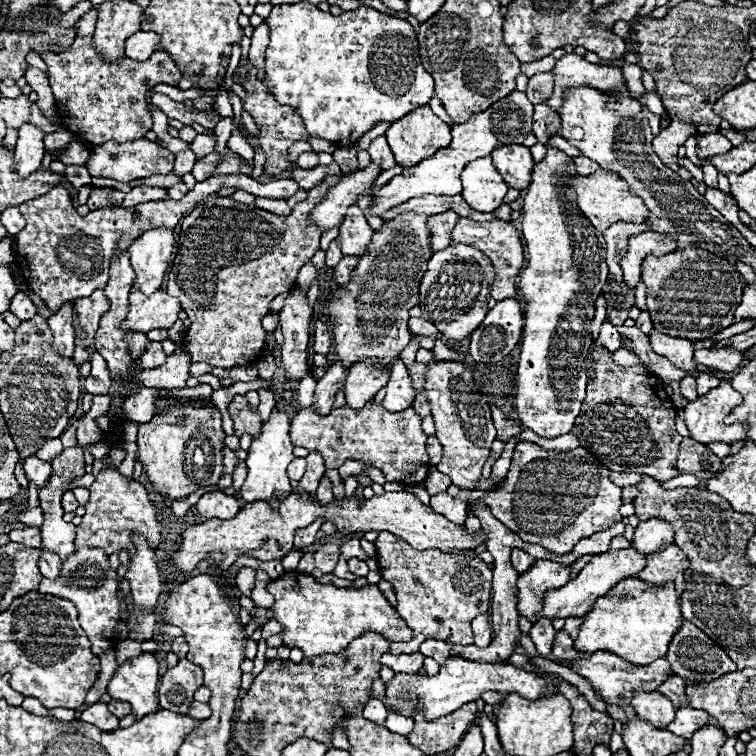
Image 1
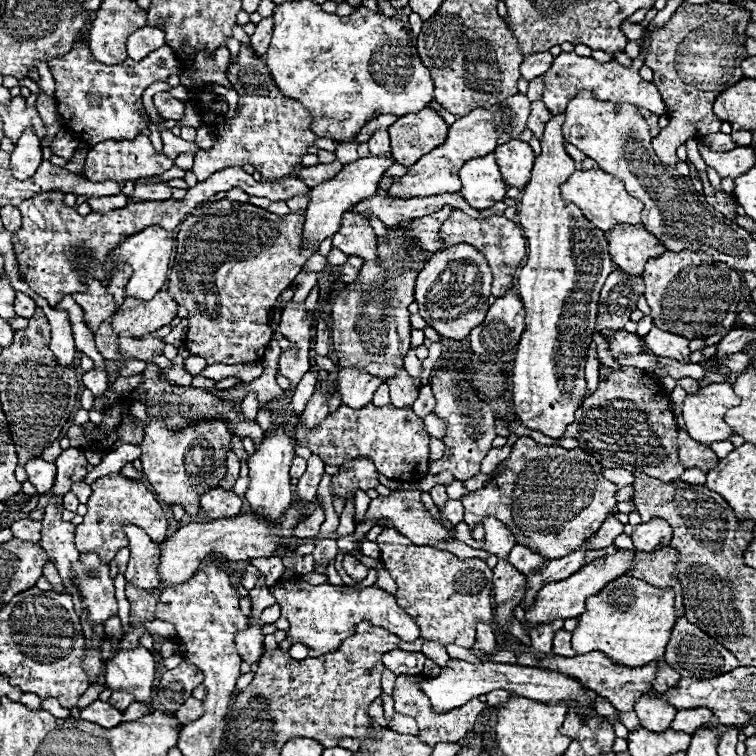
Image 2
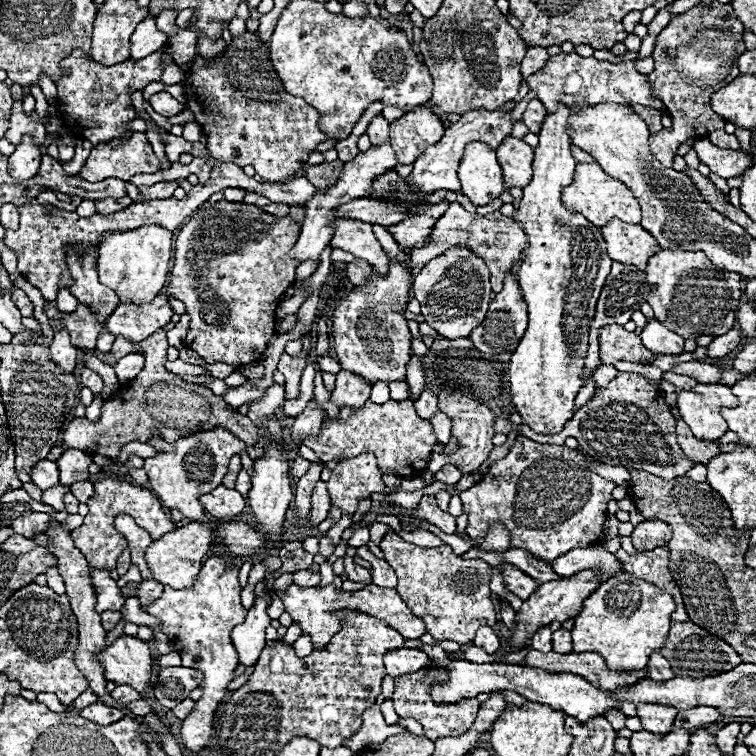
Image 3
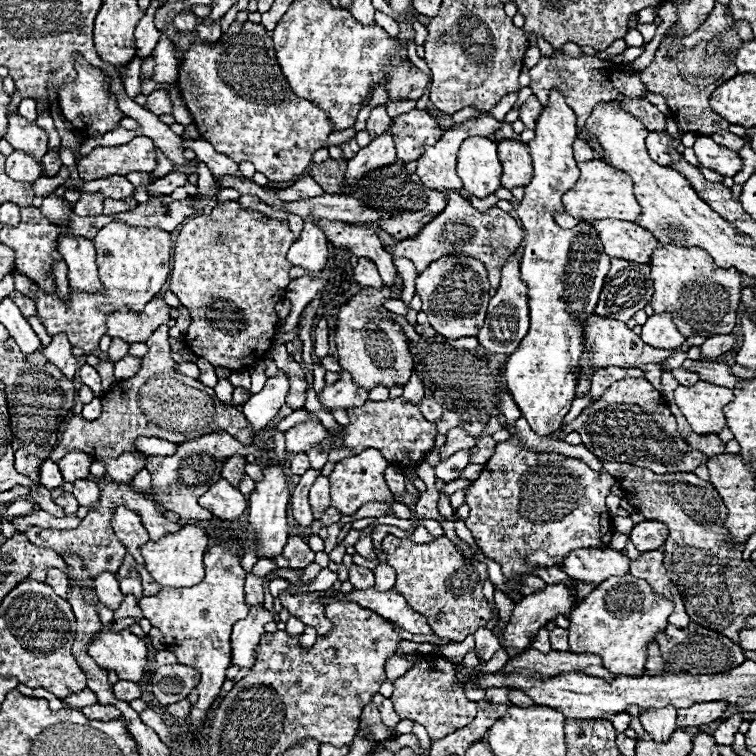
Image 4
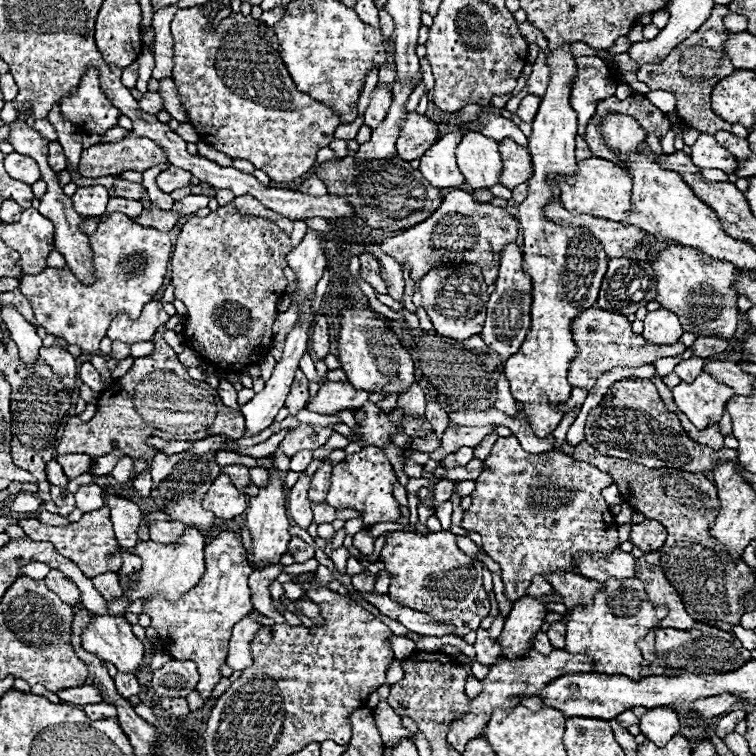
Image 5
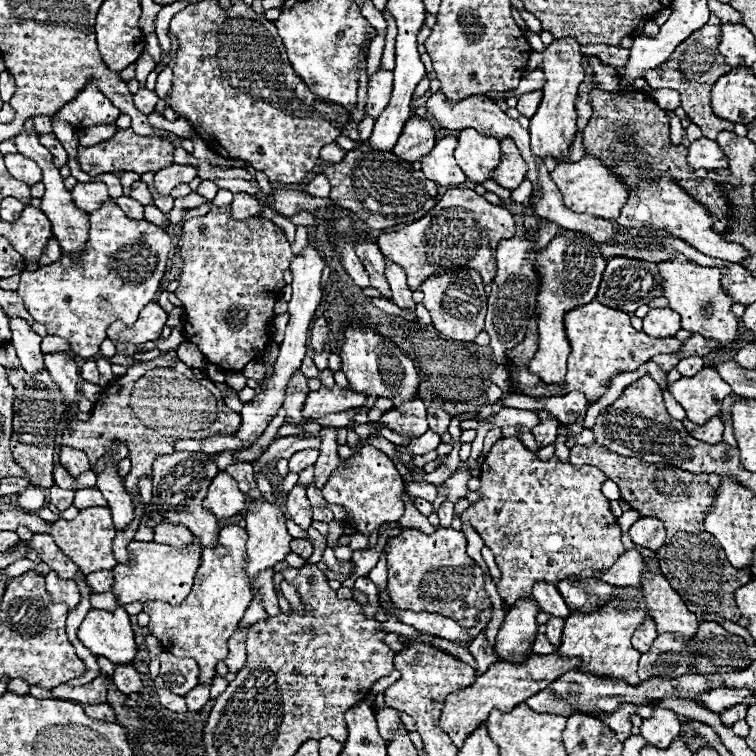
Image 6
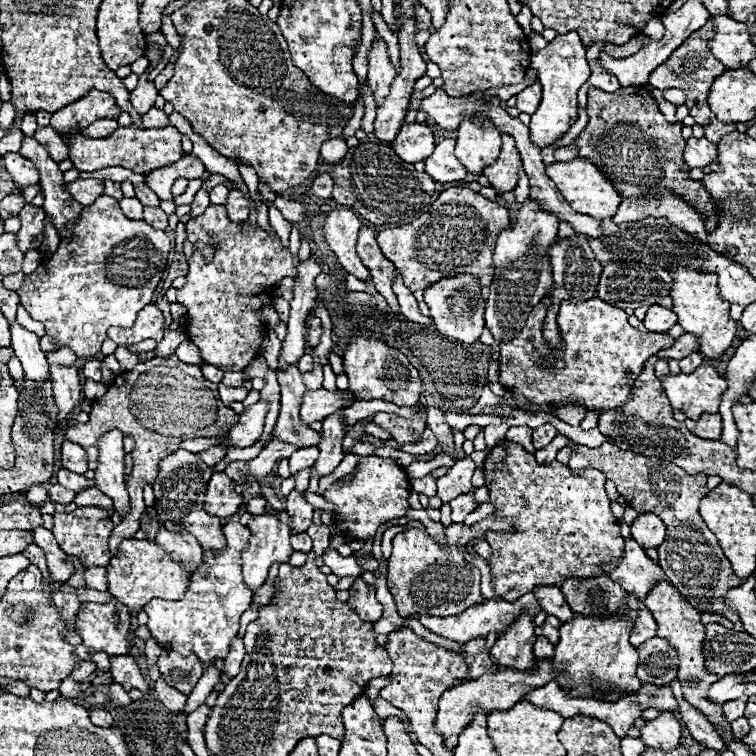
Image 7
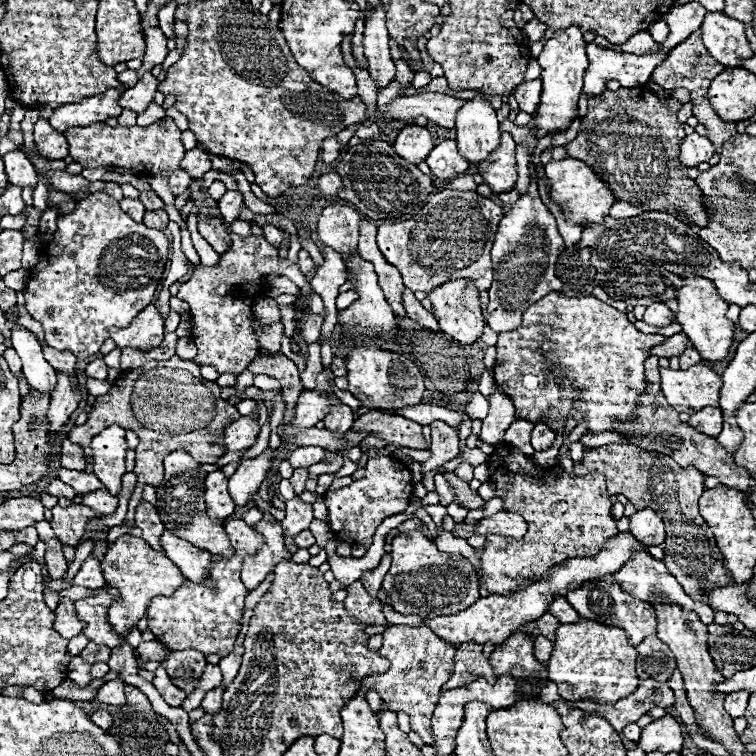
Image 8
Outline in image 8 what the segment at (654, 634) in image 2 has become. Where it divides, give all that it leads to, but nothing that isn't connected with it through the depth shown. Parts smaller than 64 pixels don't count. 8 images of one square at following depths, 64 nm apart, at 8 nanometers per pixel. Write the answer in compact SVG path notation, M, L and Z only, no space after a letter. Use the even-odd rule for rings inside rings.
M580 618L576 624L562 624L556 630L554 650L548 664L550 680L558 686L564 700L590 700L596 704L616 704L620 698L636 692L638 676L634 672L638 652L628 644L622 628L608 628L594 620Z

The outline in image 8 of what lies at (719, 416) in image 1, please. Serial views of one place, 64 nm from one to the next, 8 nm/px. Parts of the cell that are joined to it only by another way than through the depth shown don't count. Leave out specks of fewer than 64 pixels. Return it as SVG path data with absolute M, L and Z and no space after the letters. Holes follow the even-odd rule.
M694 364L688 370L660 368L662 392L672 408L694 414L700 408L716 406L722 378L704 364Z

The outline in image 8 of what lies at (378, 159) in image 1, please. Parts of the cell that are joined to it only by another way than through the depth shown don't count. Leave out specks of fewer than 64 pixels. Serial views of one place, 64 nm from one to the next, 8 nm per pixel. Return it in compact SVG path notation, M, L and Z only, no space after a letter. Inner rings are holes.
M382 2L370 10L370 18L366 22L364 56L368 58L368 72L376 78L378 88L386 88L396 76L396 66L390 58L390 38L386 32L386 10Z

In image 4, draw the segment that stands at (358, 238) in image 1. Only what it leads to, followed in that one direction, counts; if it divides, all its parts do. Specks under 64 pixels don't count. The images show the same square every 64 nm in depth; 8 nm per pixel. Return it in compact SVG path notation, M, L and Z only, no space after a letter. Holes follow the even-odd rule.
M318 220L318 226L324 230L324 234L328 236L328 240L334 246L340 248L348 248L354 256L358 258L370 258L384 284L390 288L390 292L394 292L394 296L398 298L402 288L396 286L396 266L392 260L392 254L388 254L380 242L380 238L376 236L374 228L370 226L354 226L354 224L344 224L344 222L336 222L336 220Z

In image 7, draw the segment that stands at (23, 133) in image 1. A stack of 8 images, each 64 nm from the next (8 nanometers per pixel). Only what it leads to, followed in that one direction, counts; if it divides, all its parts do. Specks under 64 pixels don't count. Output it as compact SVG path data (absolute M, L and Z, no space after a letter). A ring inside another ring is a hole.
M8 152L8 154L2 156L2 160L4 160L4 166L6 166L6 170L12 176L16 186L26 188L26 186L36 186L38 184L40 176L38 176L36 166L30 160L26 160L22 154Z

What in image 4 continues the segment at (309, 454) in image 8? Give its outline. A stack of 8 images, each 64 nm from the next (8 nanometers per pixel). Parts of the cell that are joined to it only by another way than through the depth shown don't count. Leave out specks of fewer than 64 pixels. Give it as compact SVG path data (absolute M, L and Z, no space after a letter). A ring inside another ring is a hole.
M300 452L298 456L294 456L292 460L290 460L290 472L292 474L302 474L302 472L306 472L310 468L310 462L308 462L308 456L304 454L304 452Z

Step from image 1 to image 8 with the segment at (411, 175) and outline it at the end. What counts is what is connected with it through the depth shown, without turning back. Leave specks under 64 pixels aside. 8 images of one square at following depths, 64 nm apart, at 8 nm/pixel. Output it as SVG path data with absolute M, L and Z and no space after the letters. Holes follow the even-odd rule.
M442 140L440 144L436 144L426 158L426 164L432 170L432 176L438 176L442 180L462 176L470 168L470 162L466 162L464 156L458 152L454 140Z

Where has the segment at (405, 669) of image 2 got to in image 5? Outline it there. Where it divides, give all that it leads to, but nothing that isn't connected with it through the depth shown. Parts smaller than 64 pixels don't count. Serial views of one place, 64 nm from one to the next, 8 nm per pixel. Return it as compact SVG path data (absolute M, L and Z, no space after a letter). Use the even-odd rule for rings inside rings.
M394 660L394 662L392 662L392 668L390 668L386 674L388 674L388 676L386 676L386 684L388 684L388 686L392 686L392 684L400 682L400 680L402 680L402 676L404 676L400 662L398 662L398 660Z

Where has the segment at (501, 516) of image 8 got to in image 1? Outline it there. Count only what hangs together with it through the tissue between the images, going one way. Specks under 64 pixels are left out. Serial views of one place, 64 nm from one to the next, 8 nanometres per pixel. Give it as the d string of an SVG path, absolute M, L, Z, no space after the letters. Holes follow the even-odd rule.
M380 532L376 538L378 564L384 580L392 582L398 600L398 612L414 628L414 638L403 645L391 643L389 653L409 654L419 651L426 638L444 640L454 646L472 646L474 636L470 622L478 614L490 612L492 570L476 554L454 556L438 550L416 552L392 532Z

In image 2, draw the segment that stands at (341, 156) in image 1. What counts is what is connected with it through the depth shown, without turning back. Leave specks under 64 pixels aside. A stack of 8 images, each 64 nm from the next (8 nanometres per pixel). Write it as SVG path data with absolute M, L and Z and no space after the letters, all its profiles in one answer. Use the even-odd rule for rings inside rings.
M354 136L352 140L348 142L340 142L338 148L336 148L336 158L342 162L342 164L350 164L354 160L358 160L358 138Z

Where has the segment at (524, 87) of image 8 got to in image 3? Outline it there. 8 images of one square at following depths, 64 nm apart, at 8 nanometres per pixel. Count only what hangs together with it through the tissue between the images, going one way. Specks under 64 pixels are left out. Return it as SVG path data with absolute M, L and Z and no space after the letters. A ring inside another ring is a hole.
M532 98L532 100L528 102L528 108L526 108L524 116L522 116L522 122L530 128L530 132L538 134L544 116L546 116L546 108L542 106L542 102L540 102L538 98Z

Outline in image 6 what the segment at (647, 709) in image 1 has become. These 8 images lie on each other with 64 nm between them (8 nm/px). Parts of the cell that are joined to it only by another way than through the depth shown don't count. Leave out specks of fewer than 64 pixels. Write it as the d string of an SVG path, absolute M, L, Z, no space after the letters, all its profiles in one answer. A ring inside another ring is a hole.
M654 708L652 718L644 720L640 726L640 736L646 738L650 746L656 748L668 748L672 740L676 740L680 734L680 720L672 710L666 708Z

